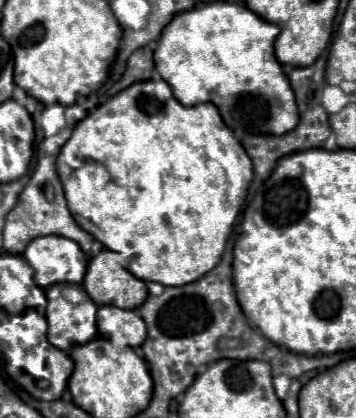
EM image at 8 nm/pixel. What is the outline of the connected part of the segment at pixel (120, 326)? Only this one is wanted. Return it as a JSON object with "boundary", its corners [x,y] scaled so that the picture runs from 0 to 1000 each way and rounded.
{"boundary":[[[289,730],[272,739],[272,792],[334,830],[390,830],[413,806],[407,768],[385,744]]]}

